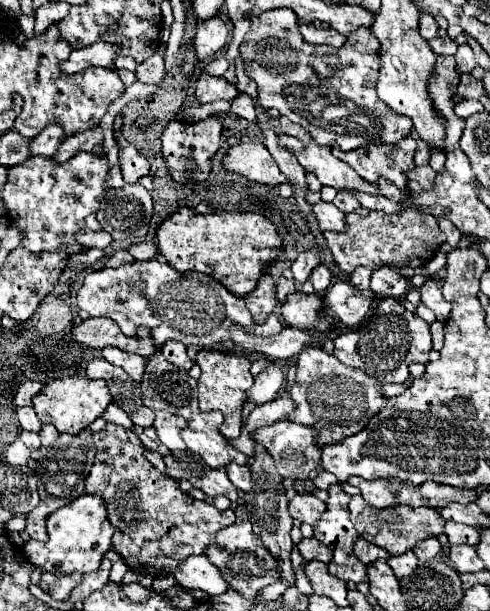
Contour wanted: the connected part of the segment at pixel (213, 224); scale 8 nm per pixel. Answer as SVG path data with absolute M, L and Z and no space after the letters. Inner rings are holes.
M179 208L157 226L157 250L177 272L203 272L217 278L239 298L245 298L249 290L261 278L263 266L275 260L281 248L281 238L275 226L257 212L215 212L199 214L193 208Z

